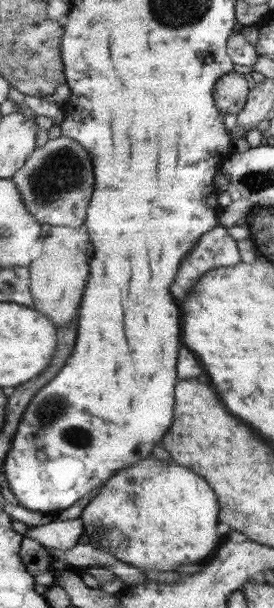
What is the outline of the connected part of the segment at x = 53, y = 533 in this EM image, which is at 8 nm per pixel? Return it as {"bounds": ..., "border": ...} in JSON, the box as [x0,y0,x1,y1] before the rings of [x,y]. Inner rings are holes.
{"bounds":[25,517,85,550],"border":[[[79,517],[65,521],[55,519],[47,525],[29,527],[25,535],[47,549],[69,550],[79,543],[79,536],[83,533],[85,533],[85,527]]]}

